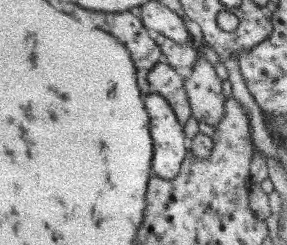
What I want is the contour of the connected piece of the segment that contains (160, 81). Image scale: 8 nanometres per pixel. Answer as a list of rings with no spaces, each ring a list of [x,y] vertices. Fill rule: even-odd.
[[[160,59],[150,68],[147,81],[152,92],[162,95],[172,107],[177,119],[184,125],[191,116],[190,105],[184,88],[185,78],[173,66]]]

